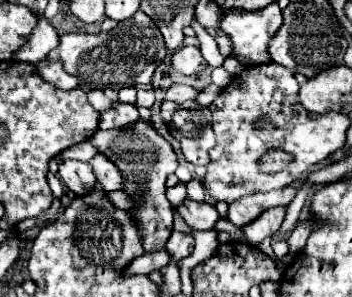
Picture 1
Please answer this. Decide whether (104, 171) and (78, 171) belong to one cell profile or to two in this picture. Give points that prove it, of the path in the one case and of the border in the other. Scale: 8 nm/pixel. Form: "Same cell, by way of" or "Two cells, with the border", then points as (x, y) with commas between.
Two cells, with the border (89, 163), (89, 165), (92, 167), (93, 173), (95, 174), (95, 177), (97, 178), (97, 185)

